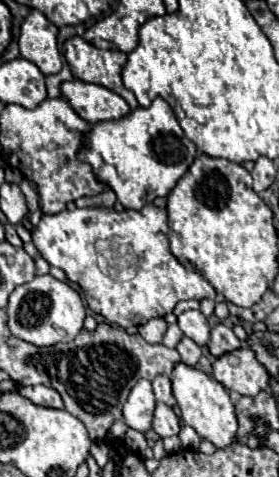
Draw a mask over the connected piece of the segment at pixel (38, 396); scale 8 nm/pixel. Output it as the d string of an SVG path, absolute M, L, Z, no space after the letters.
M35 385L35 387L23 387L19 389L19 393L27 399L31 399L35 405L41 407L53 407L53 409L63 409L63 399L61 395L53 389L53 387L45 387L45 385Z

